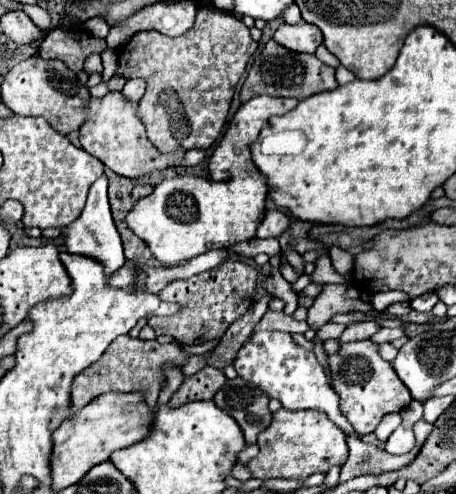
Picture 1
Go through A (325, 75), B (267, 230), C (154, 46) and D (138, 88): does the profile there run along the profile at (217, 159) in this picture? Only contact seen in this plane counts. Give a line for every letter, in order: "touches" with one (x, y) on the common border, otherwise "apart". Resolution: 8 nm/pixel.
A: touches (270, 95)
B: touches (259, 224)
C: touches (220, 136)
D: apart

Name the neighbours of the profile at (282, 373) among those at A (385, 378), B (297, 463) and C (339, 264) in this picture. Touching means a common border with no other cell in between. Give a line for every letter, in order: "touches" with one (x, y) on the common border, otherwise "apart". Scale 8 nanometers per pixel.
A: touches (340, 409)
B: touches (322, 412)
C: apart

